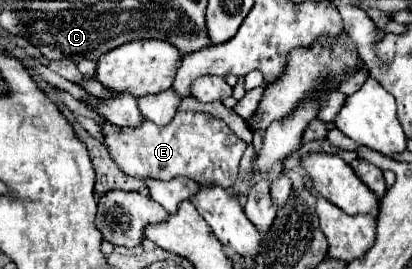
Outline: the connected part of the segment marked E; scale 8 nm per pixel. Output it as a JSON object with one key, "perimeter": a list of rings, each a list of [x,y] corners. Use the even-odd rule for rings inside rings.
{"perimeter":[[[178,112],[170,124],[166,126],[156,126],[150,120],[144,120],[136,128],[116,128],[114,124],[104,124],[102,126],[106,146],[114,158],[114,162],[120,166],[122,172],[134,178],[156,178],[156,180],[172,180],[176,176],[200,180],[202,186],[220,186],[228,190],[236,176],[238,176],[238,162],[242,158],[242,152],[246,150],[246,142],[240,140],[224,120],[214,118],[204,112]]]}

